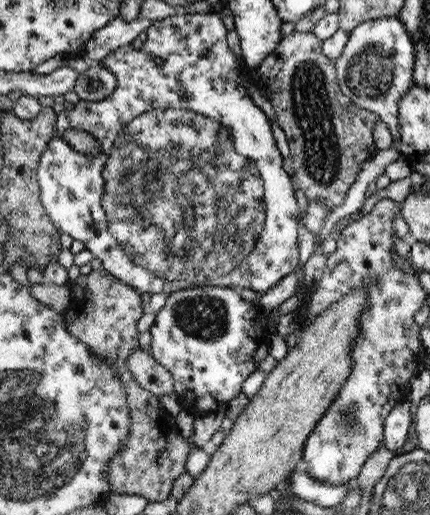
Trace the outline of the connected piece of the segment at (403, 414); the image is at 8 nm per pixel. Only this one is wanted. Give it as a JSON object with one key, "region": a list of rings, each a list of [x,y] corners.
{"region":[[[407,400],[396,406],[387,417],[387,425],[385,426],[385,448],[391,450],[393,454],[397,454],[407,440],[407,433],[411,427],[411,406],[413,404]]]}

